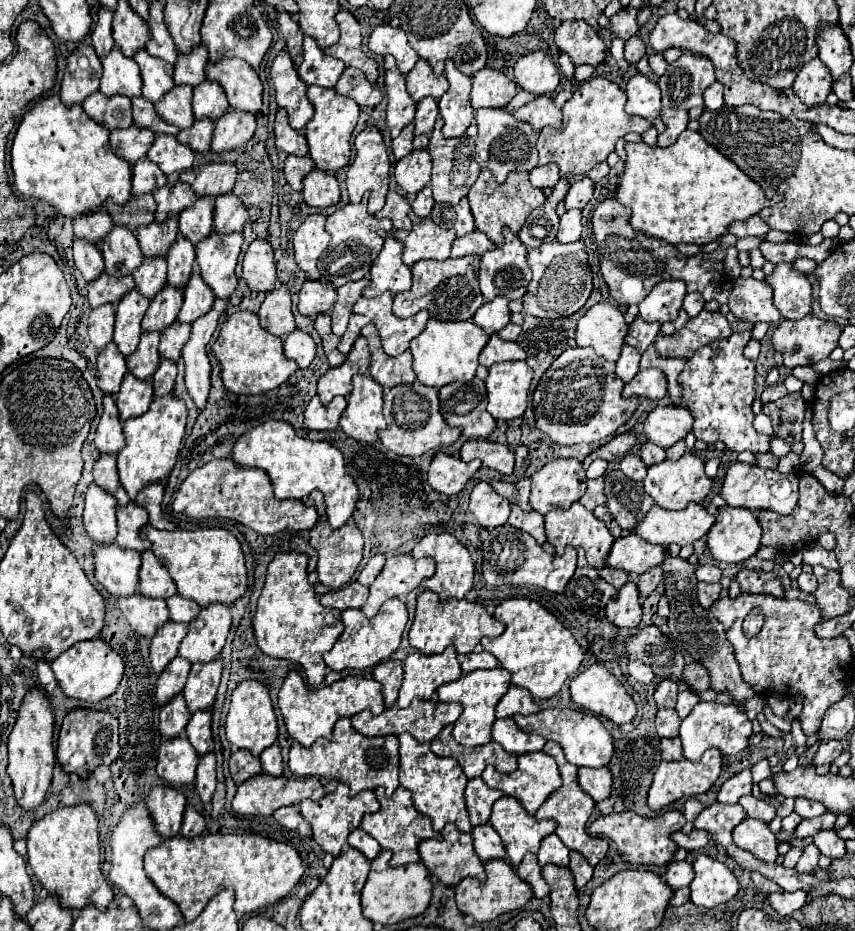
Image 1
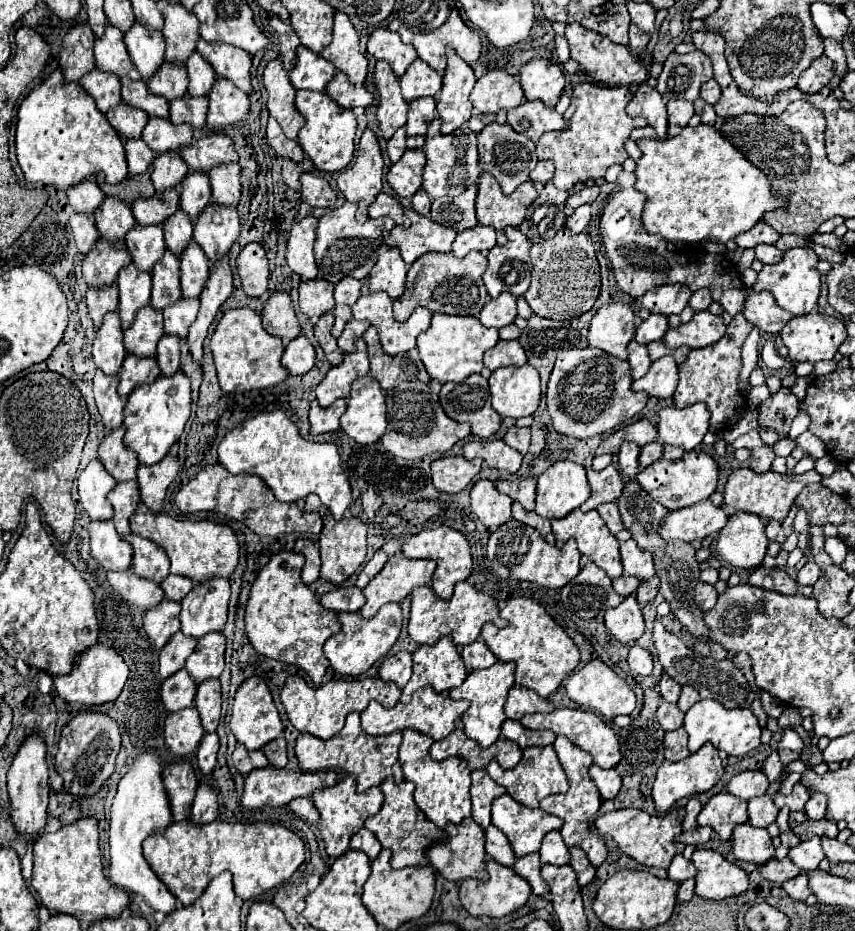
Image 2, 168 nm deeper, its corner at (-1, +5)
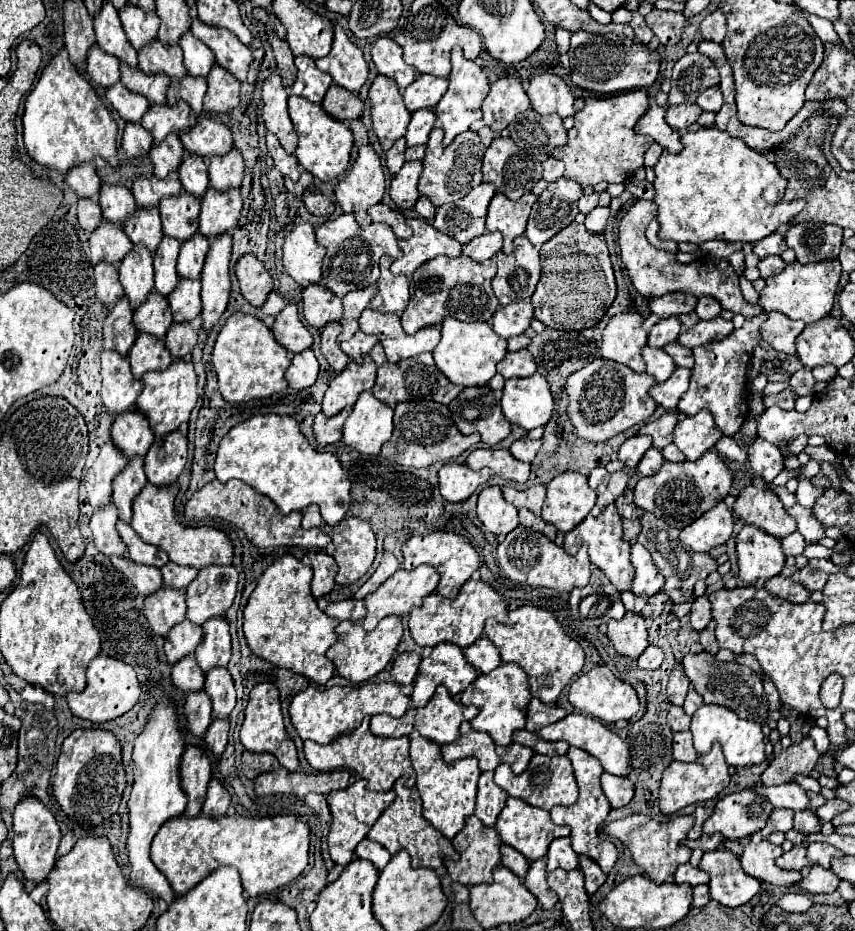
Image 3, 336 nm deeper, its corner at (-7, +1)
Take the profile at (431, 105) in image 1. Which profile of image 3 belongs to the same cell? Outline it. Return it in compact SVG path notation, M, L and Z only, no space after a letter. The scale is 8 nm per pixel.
M419 109L411 115L411 123L409 123L409 129L405 133L405 141L407 141L407 147L413 147L413 145L421 145L421 143L427 143L429 139L429 131L433 129L435 125L435 111L433 109Z

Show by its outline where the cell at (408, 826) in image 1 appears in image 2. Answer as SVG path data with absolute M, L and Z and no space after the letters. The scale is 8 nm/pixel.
M393 777L385 779L381 783L381 791L385 793L385 801L383 801L383 807L377 815L371 815L367 821L365 821L365 827L381 841L383 849L391 849L393 851L393 857L391 857L391 865L395 869L403 869L403 867L409 867L409 865L427 865L427 849L431 845L435 845L437 841L443 841L445 839L445 831L441 831L439 827L435 827L425 815L423 811L415 805L413 801L413 783L409 781L403 781L399 785L393 783Z

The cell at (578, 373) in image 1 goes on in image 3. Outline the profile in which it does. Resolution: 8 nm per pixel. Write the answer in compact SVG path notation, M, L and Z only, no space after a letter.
M593 359L585 367L573 371L565 381L567 391L567 417L577 435L587 441L607 441L625 429L647 421L657 403L649 397L649 389L655 385L655 377L647 373L635 373L633 369L607 359Z

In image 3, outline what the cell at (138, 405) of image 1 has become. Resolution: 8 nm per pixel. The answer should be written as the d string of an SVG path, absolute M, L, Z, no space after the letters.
M139 335L135 345L129 351L131 373L135 379L141 379L147 371L165 371L173 359L167 355L161 339L151 339L151 335Z

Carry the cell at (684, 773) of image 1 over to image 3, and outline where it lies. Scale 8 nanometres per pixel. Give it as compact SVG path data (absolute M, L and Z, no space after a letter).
M715 743L707 755L699 755L697 761L693 763L671 761L671 765L663 771L661 789L659 789L659 809L665 815L673 815L687 805L717 797L727 785L729 785L729 765L723 757L719 743Z

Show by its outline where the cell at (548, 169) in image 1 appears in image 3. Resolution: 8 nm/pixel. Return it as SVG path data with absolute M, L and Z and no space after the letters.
M549 157L545 163L543 163L543 179L545 181L557 181L559 177L563 177L563 169L565 165L555 159L555 157Z

